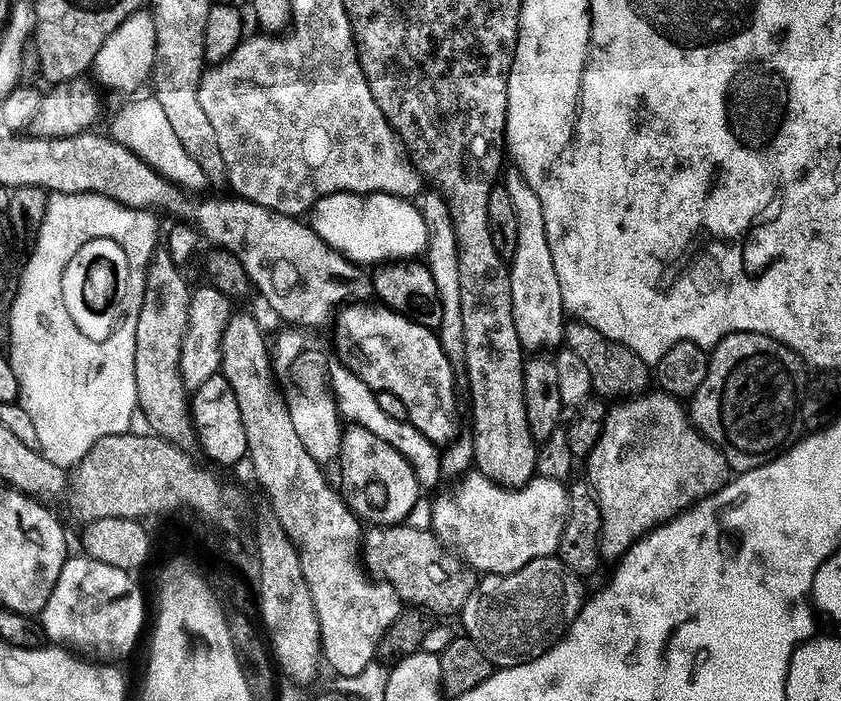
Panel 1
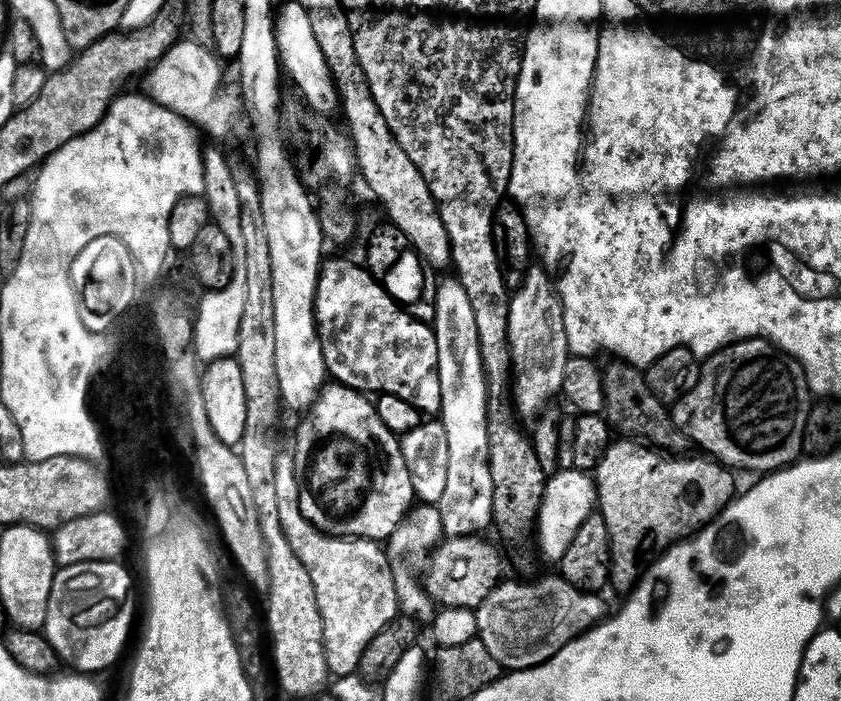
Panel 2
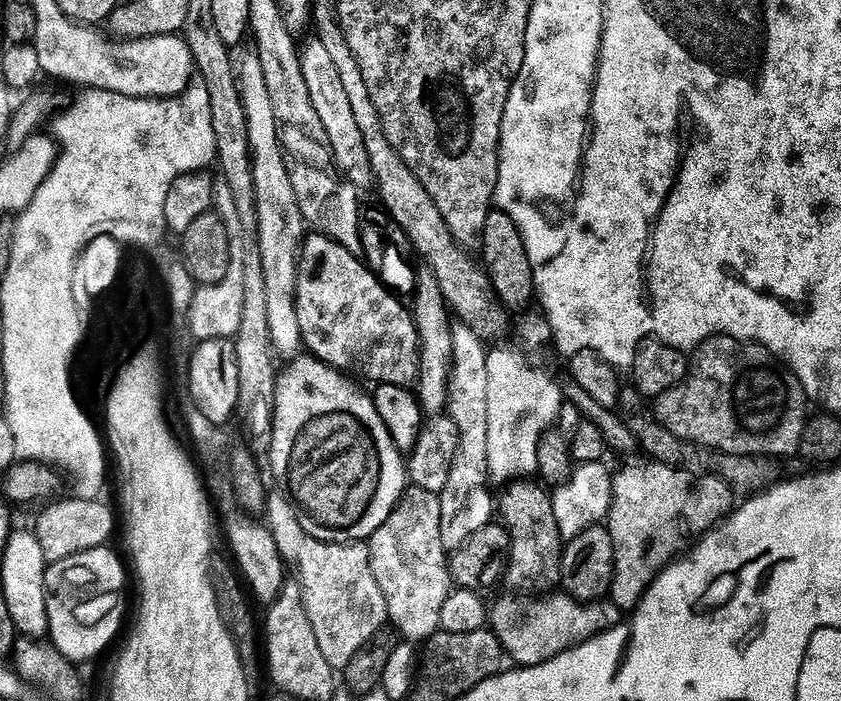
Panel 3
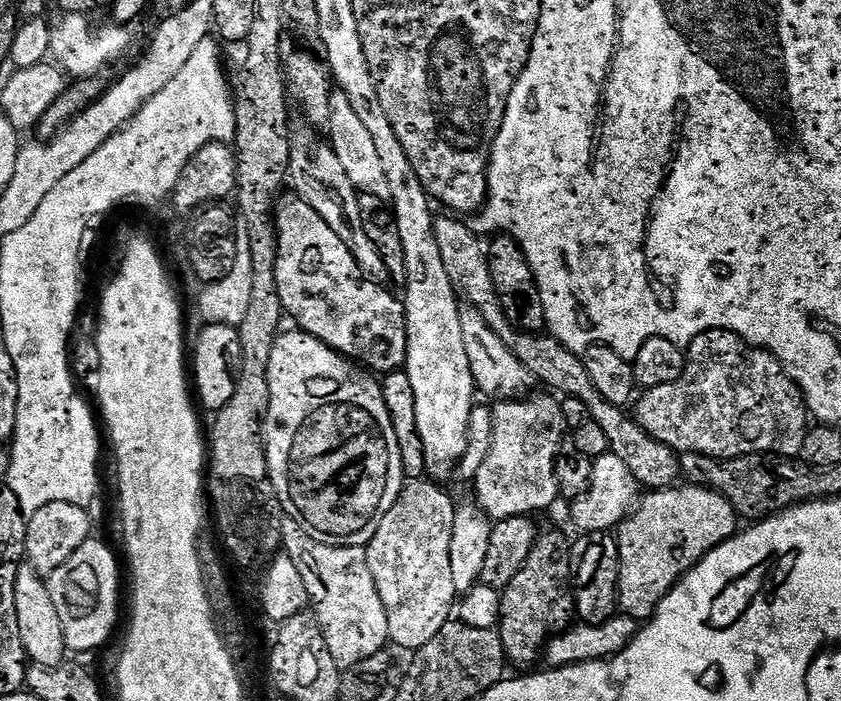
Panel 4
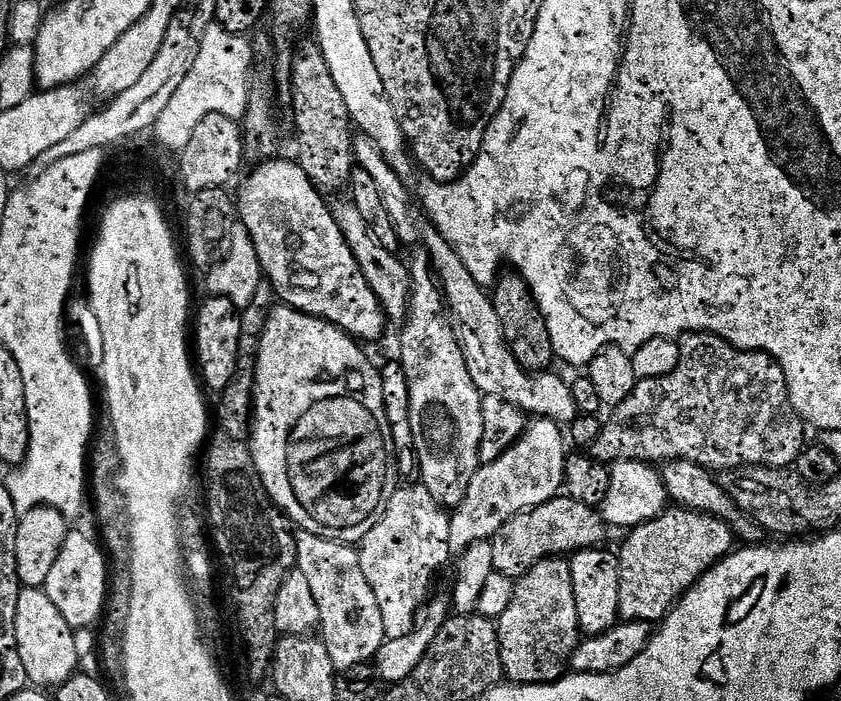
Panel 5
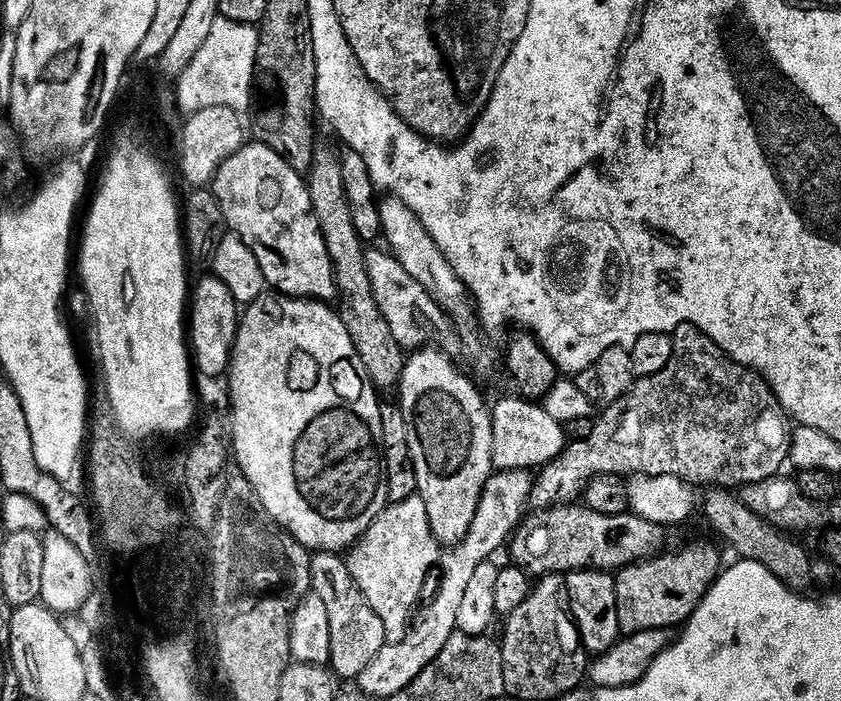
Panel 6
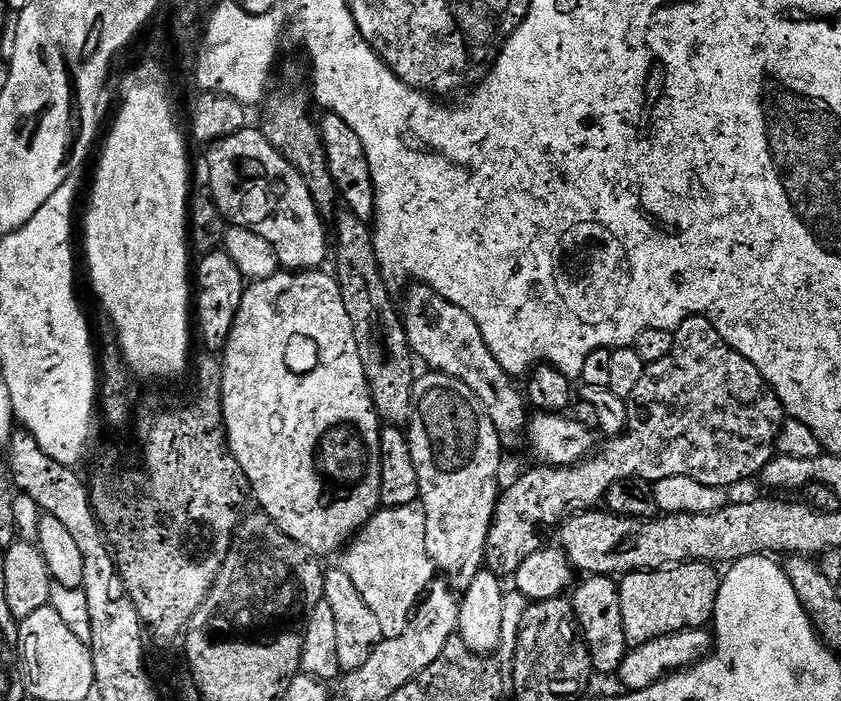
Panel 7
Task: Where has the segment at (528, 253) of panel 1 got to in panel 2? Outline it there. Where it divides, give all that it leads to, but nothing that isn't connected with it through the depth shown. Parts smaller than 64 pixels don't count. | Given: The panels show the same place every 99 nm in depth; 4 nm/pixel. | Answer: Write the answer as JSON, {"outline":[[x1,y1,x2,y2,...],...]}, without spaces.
{"outline":[[543,267,527,269,528,277,520,289,515,289,510,306,510,350,514,394,520,398,519,407,539,409,552,395,563,393,566,362,570,358,566,338,564,303,560,300,557,285,543,272]]}

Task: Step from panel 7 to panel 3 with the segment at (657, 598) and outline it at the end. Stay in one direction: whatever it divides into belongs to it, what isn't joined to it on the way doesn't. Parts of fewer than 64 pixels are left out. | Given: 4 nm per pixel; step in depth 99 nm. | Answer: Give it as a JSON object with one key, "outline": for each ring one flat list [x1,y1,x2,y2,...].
{"outline":[[644,462,628,464,612,478,612,508,608,511,606,527,614,538,616,569,612,579,610,599,625,614,635,612,641,598,648,593,661,572,677,558,683,557,697,542,704,539,713,528,732,515,738,496,731,484,715,474,685,472,668,464]]}

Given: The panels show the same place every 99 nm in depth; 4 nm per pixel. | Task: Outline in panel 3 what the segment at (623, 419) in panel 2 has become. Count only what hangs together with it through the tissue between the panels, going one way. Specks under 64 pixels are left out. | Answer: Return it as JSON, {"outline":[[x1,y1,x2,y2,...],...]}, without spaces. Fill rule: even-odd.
{"outline":[[625,387,620,394,619,411,626,417,628,429,636,436,636,443,644,448,645,457,651,458,655,463,668,464,671,468,683,468,685,472,700,472,700,460,704,463,703,471,708,474,715,473,723,477,731,484,737,493,759,494,767,492,769,488,781,483,780,476,781,461,767,456,729,456,726,452,715,450,702,451,701,445,692,444,681,436,676,436,666,425,660,423,655,415,648,413,645,397,635,387],[625,412,625,413,624,413],[628,415,628,416,627,416],[700,452,702,453,700,456]]}

